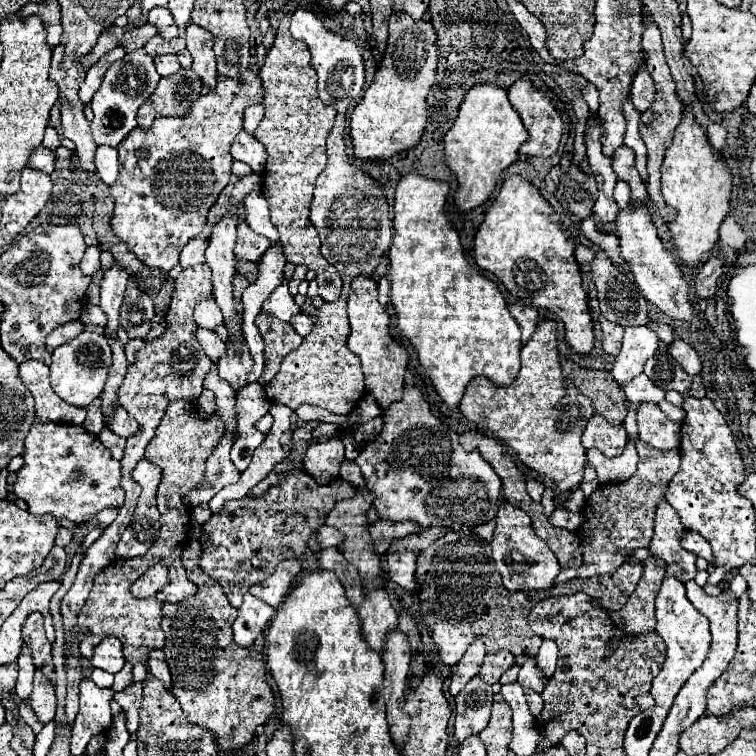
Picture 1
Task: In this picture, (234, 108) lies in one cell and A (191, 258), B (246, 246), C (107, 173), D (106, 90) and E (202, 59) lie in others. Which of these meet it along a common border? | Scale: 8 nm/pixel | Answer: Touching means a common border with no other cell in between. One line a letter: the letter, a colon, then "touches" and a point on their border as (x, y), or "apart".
A: touches (183, 247)
B: apart
C: touches (118, 165)
D: touches (127, 135)
E: touches (214, 84)

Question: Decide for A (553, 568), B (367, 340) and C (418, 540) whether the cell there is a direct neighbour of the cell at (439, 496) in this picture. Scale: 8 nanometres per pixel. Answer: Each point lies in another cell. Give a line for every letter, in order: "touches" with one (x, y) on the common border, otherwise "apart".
A: touches (496, 508)
B: touches (396, 400)
C: touches (436, 526)

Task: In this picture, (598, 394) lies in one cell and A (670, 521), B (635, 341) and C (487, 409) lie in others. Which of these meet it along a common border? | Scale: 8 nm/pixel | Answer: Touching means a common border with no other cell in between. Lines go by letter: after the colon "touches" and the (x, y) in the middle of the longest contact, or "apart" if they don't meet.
A: apart
B: touches (616, 380)
C: touches (588, 397)

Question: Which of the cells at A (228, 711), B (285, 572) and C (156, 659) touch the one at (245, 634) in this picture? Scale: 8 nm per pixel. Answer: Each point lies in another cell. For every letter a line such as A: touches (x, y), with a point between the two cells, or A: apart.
A: touches (232, 634)
B: touches (261, 600)
C: apart

